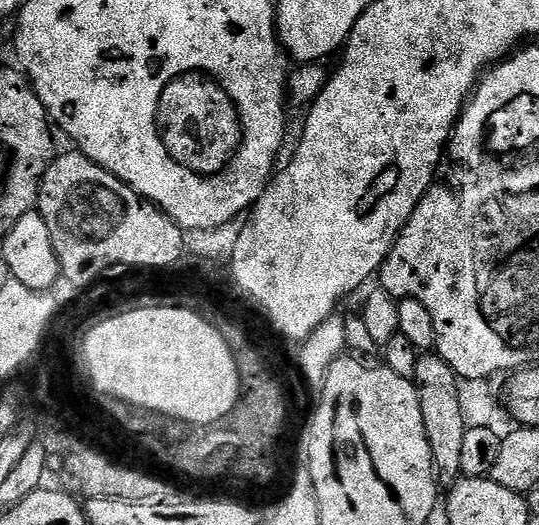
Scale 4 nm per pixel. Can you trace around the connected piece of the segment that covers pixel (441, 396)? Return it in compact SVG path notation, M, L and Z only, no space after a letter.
M436 352L418 356L415 384L419 391L419 403L423 411L423 427L427 427L427 443L431 443L431 455L437 480L449 487L461 477L459 467L463 435L467 428L467 409L461 406L461 389L457 372Z

